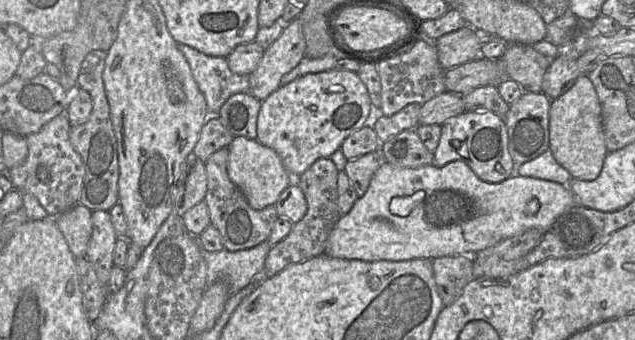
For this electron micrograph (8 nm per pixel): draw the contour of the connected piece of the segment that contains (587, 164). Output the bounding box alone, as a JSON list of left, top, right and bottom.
[549,75,608,181]

